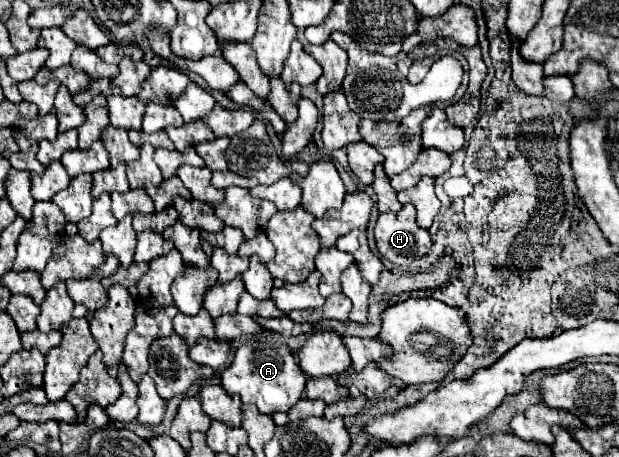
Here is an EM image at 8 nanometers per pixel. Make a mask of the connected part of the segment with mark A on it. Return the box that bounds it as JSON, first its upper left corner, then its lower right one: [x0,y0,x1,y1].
[220,330,308,414]

